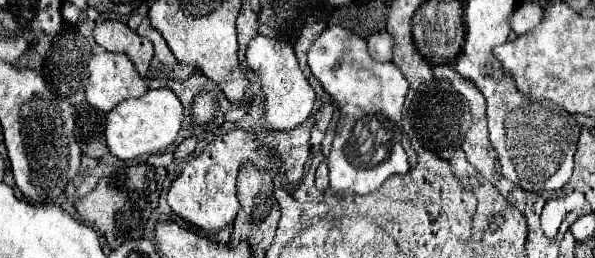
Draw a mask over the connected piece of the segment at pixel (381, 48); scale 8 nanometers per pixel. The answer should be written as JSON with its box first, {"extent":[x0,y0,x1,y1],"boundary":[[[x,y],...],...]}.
{"extent":[367,32,393,62],"boundary":[[[377,32],[367,38],[369,42],[369,54],[373,60],[389,62],[391,60],[391,48],[393,48],[393,36],[389,32]]]}

